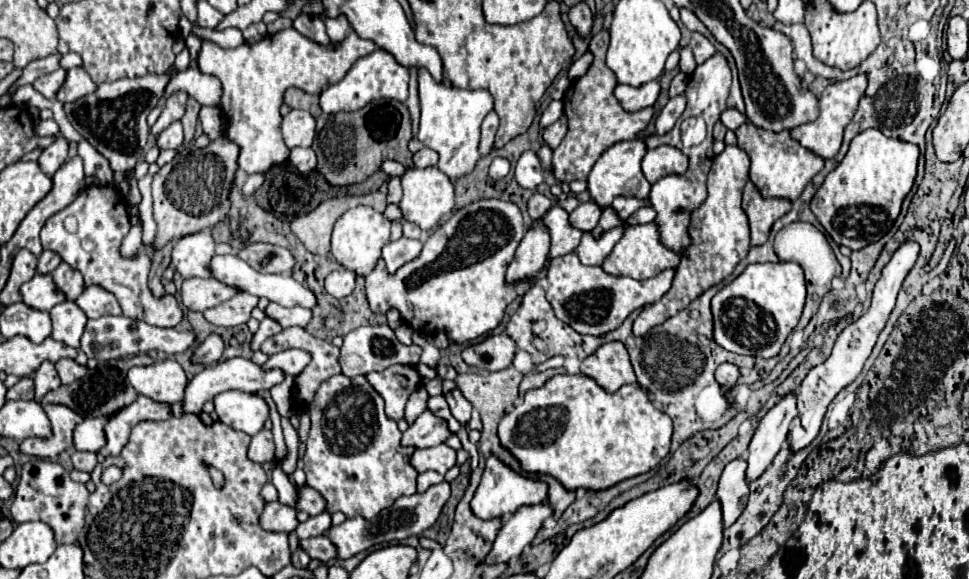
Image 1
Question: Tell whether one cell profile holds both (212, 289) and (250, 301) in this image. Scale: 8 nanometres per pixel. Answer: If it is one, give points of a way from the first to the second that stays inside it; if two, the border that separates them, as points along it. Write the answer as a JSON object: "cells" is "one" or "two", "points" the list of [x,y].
{"cells":"two","points":[[203,313],[208,308],[214,308],[214,306],[218,306],[218,304],[222,304],[222,302],[230,300],[230,298],[238,294],[239,291]]}

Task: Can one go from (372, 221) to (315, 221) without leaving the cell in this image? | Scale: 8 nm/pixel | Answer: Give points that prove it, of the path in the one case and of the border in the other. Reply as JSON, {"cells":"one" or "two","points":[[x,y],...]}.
{"cells":"two","points":[[331,253],[333,227],[336,220],[344,212],[362,205],[369,206],[376,210],[376,212],[383,213]]}

